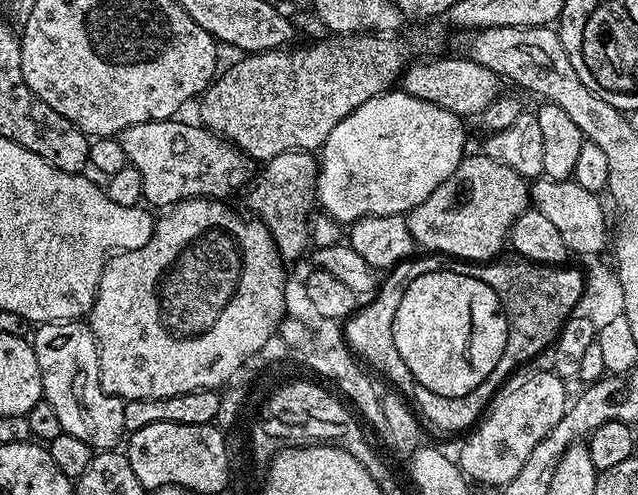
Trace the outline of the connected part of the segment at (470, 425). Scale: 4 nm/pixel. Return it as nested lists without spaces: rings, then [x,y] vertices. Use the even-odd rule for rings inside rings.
[[[418,254],[411,259],[401,260],[399,264],[394,265],[393,268],[385,273],[386,281],[383,284],[381,281],[377,285],[376,291],[367,299],[371,300],[363,308],[362,305],[355,307],[353,314],[346,317],[344,321],[346,345],[350,347],[351,352],[358,357],[359,361],[371,373],[379,372],[390,383],[387,385],[393,391],[401,392],[406,397],[423,425],[427,424],[428,427],[435,428],[438,432],[463,431],[462,433],[465,433],[467,430],[473,429],[483,419],[484,413],[489,409],[490,402],[498,393],[498,389],[515,372],[519,371],[523,366],[529,365],[526,364],[529,360],[536,359],[545,348],[547,351],[553,345],[566,321],[574,315],[574,307],[580,301],[584,277],[581,271],[578,270],[577,272],[574,268],[566,268],[567,266],[551,266],[548,264],[535,264],[533,262],[509,264],[508,261],[502,259],[498,258],[489,262],[467,262],[441,254]],[[432,273],[464,274],[465,276],[476,278],[488,286],[492,286],[492,290],[498,295],[498,300],[502,304],[502,310],[506,314],[508,342],[504,346],[504,354],[500,358],[496,370],[492,370],[492,374],[488,374],[488,378],[484,378],[484,382],[480,382],[480,386],[476,386],[476,390],[472,390],[463,396],[441,396],[432,390],[428,390],[423,384],[418,384],[412,374],[412,370],[408,370],[408,366],[404,366],[404,358],[400,358],[400,350],[396,350],[396,338],[392,338],[392,322],[396,318],[396,310],[400,307],[400,301],[404,298],[404,291],[406,291],[408,286],[412,286],[412,282],[416,282],[416,278],[420,278],[420,274]]]

